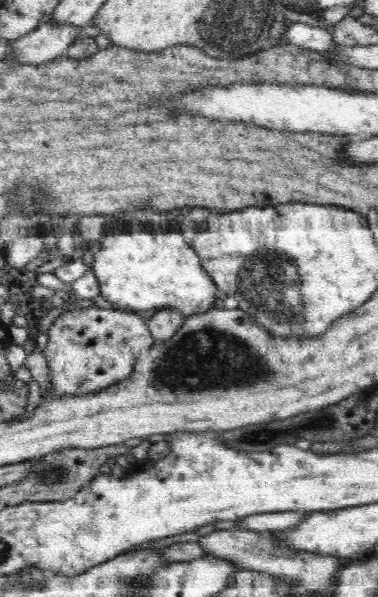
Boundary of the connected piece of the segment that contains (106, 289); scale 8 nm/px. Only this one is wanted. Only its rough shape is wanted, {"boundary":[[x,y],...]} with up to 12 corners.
{"boundary":[[108,222],[89,268],[128,311],[214,310],[179,229]]}

